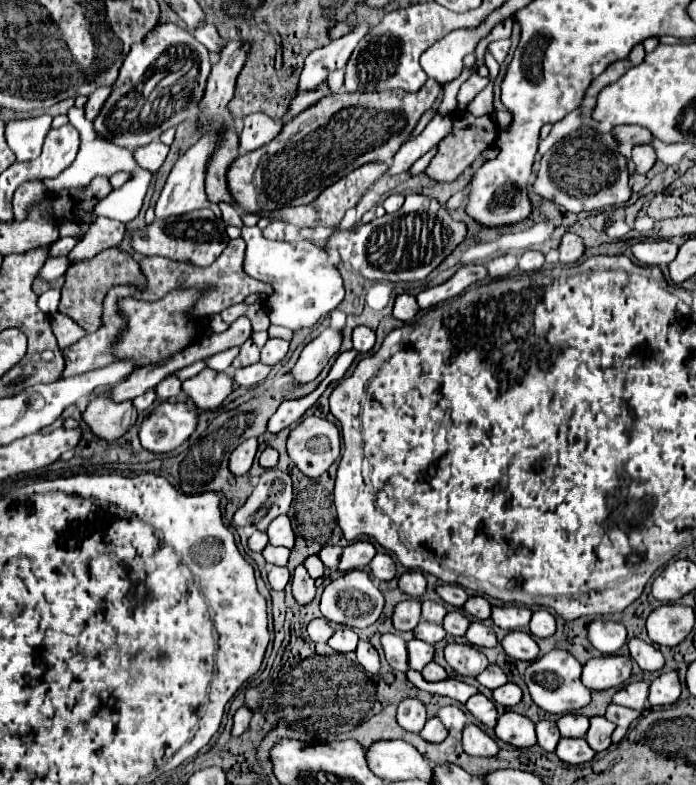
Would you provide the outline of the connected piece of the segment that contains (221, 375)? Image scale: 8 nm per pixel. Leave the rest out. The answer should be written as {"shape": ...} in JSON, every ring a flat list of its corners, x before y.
{"shape":[[204,368,198,376,184,380,182,390,200,410,214,410,234,390,234,380,226,372]]}

